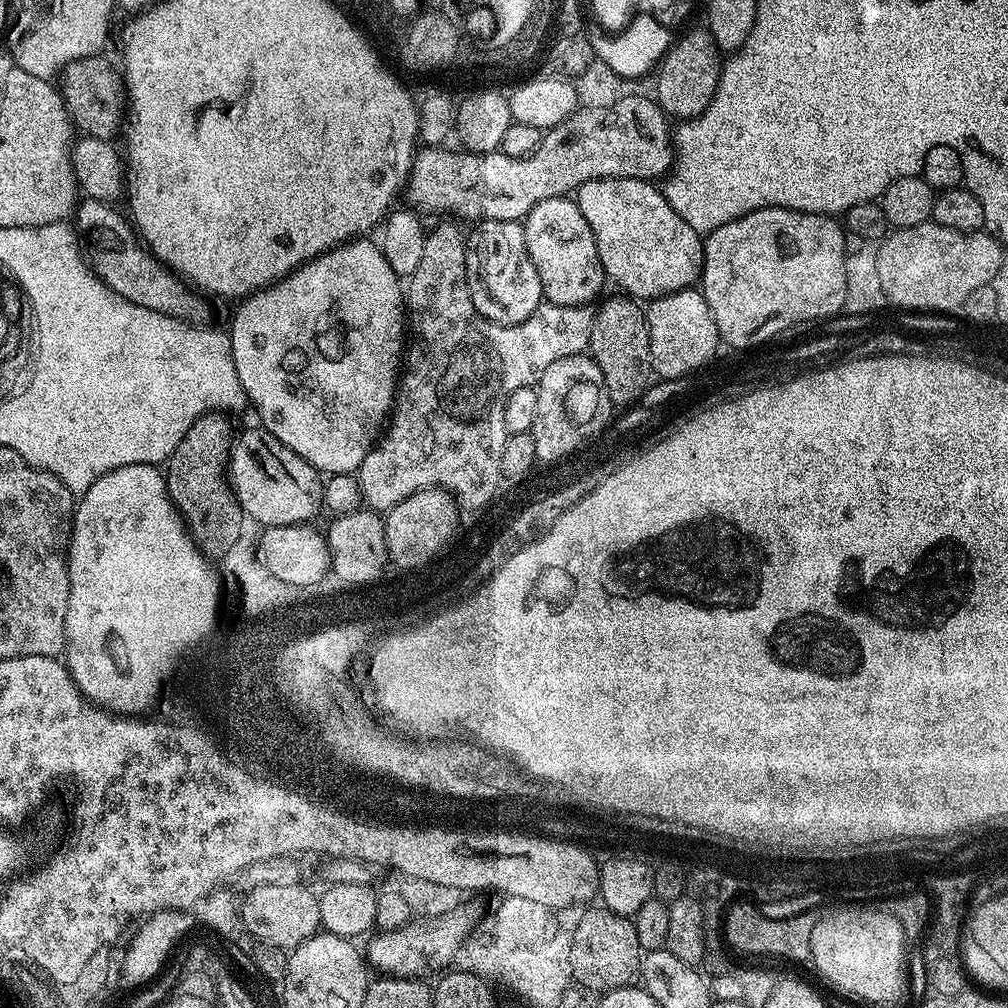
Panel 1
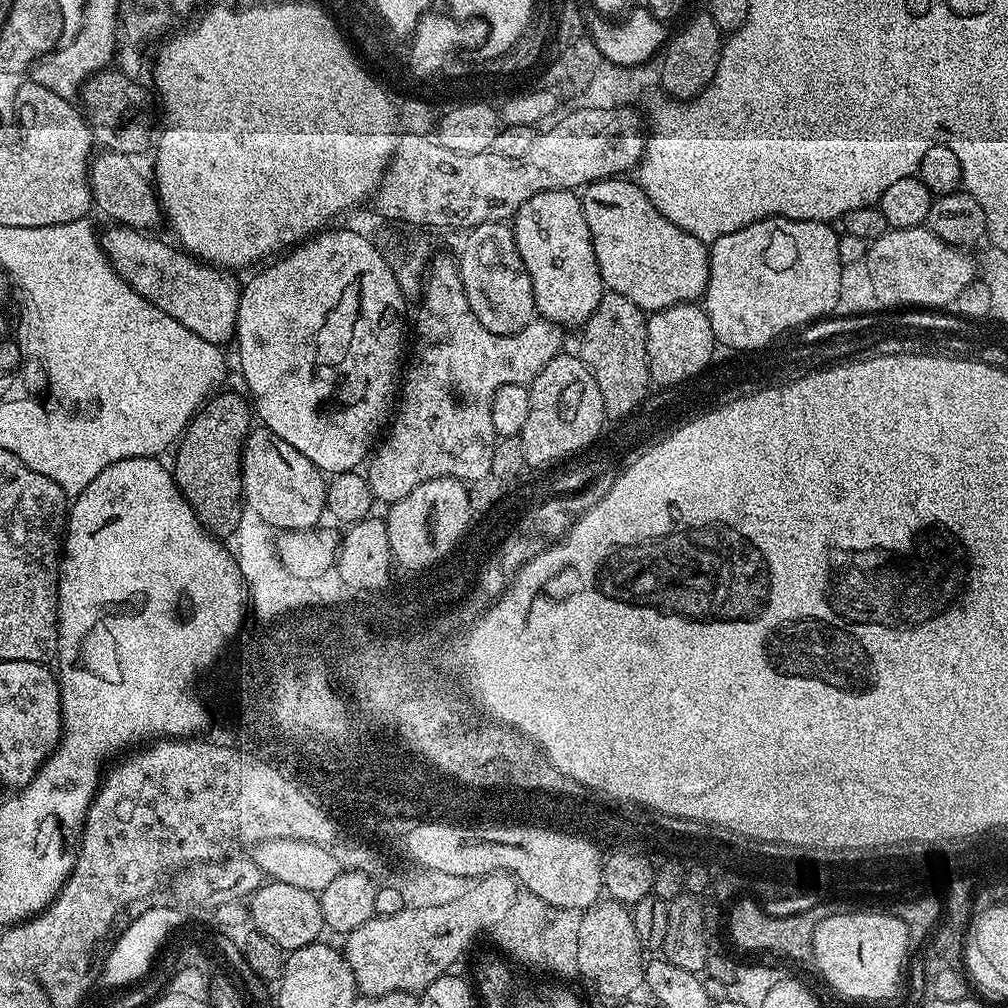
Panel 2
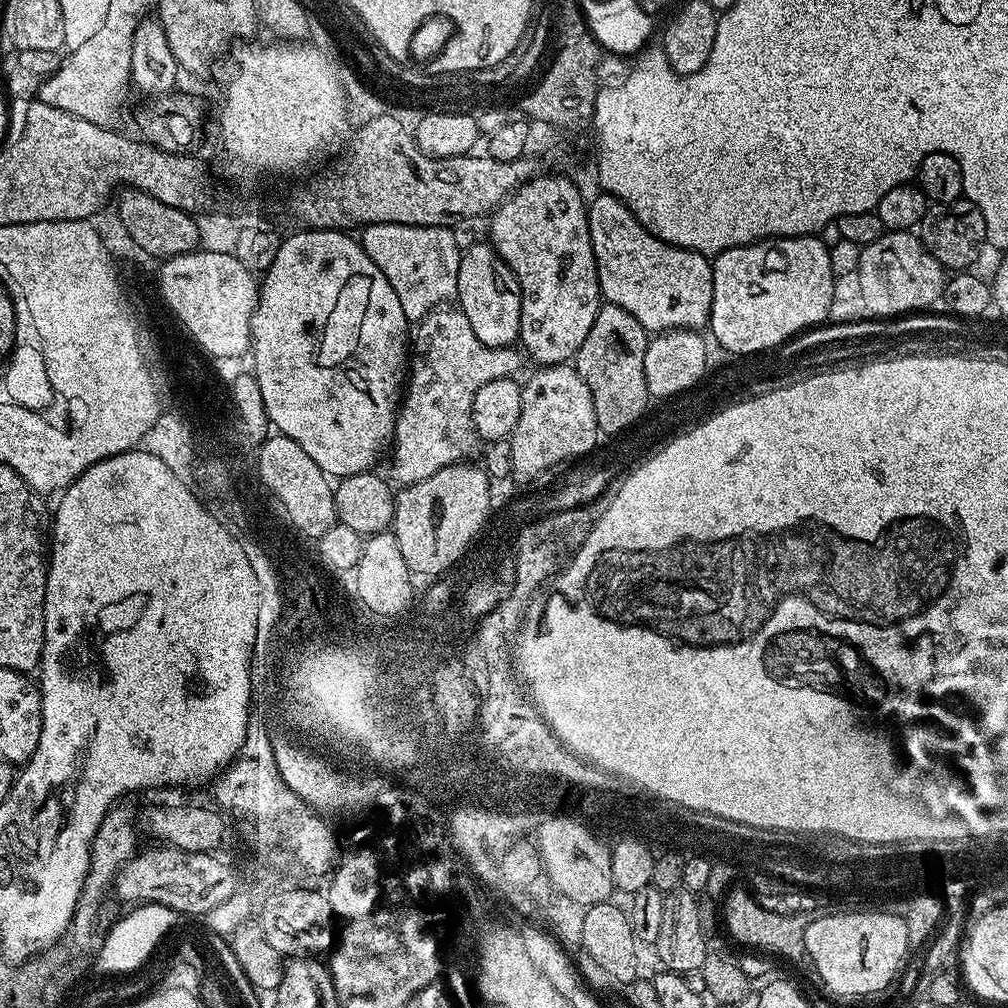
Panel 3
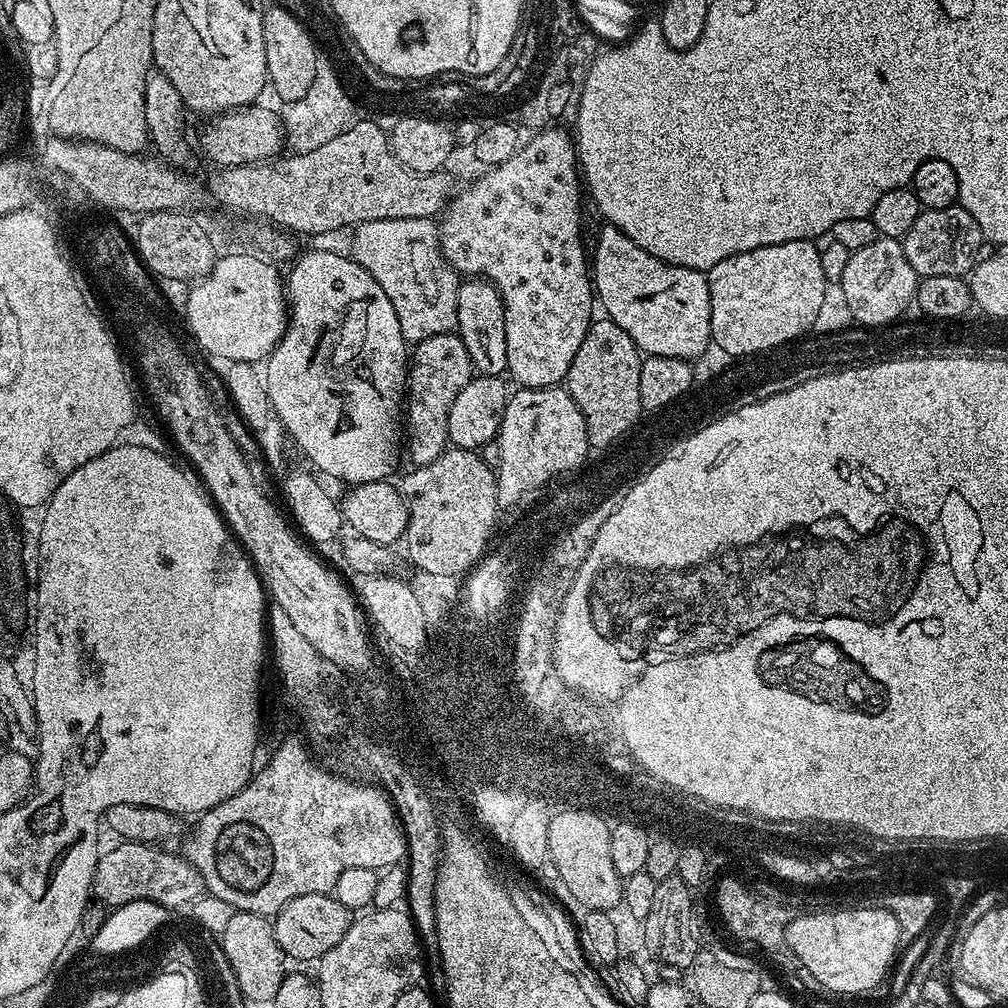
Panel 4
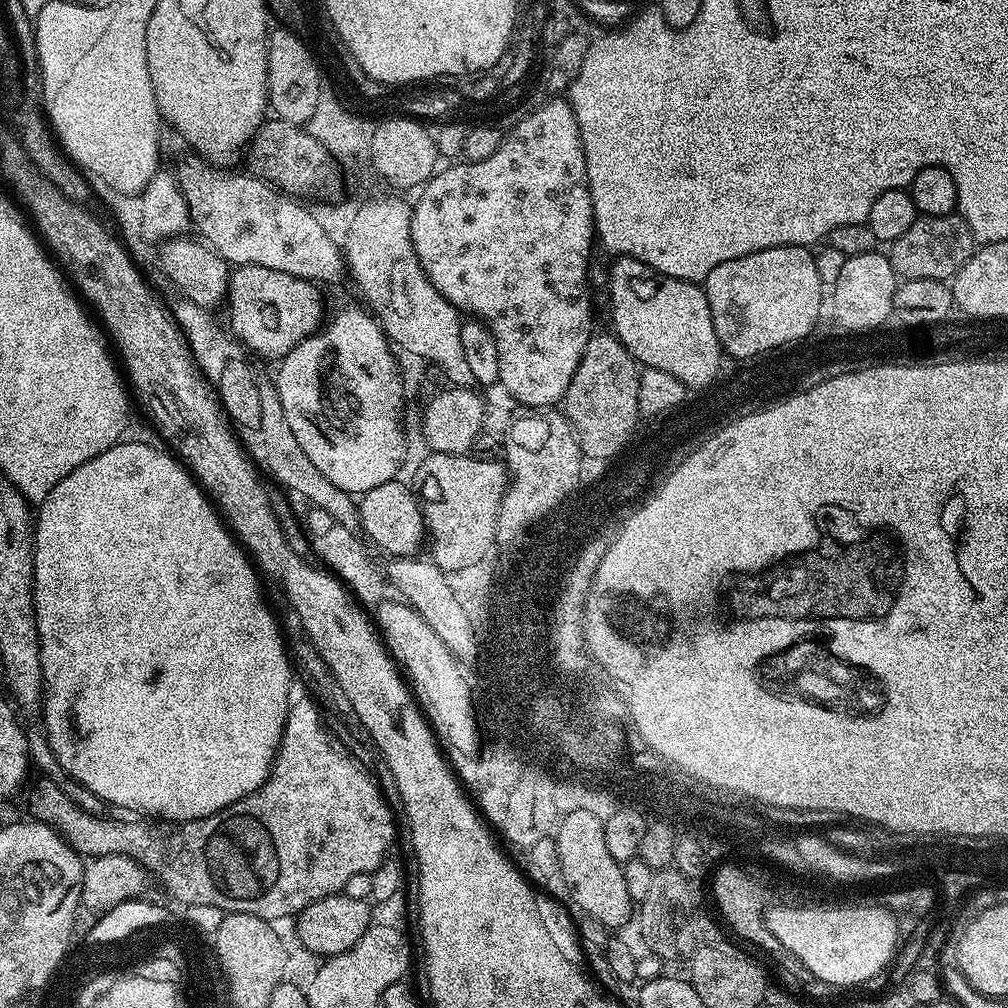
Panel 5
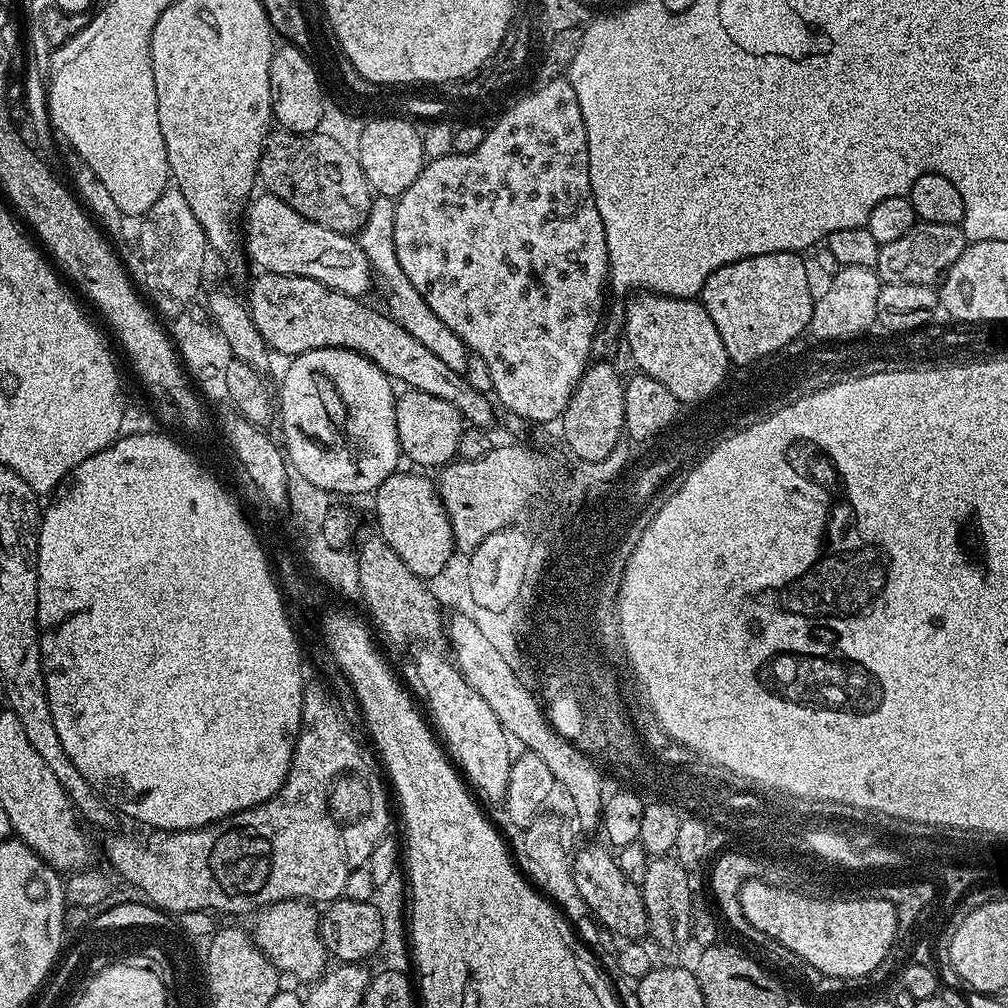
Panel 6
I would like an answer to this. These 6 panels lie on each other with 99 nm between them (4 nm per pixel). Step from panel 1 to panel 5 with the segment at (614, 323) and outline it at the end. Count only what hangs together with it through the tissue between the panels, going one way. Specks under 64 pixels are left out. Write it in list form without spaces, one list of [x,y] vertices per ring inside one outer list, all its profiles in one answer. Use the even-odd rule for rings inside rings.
[[[593,334],[588,340],[586,350],[578,362],[578,370],[574,370],[574,378],[570,378],[570,386],[566,390],[568,395],[568,410],[572,416],[573,424],[580,436],[580,443],[584,450],[592,453],[592,456],[602,456],[611,461],[619,452],[625,451],[625,436],[631,434],[628,428],[632,428],[632,420],[635,415],[636,383],[633,375],[631,354],[624,348],[623,342],[616,339],[615,335],[600,336]]]

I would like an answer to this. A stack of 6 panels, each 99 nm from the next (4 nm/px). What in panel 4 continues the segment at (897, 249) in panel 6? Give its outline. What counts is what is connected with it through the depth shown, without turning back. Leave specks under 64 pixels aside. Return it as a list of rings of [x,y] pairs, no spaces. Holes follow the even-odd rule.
[[[954,203],[942,210],[923,209],[918,222],[914,222],[914,226],[910,226],[910,230],[902,237],[902,243],[906,262],[914,266],[917,277],[938,274],[967,277],[981,259],[980,247],[985,247],[986,241],[970,210]]]

